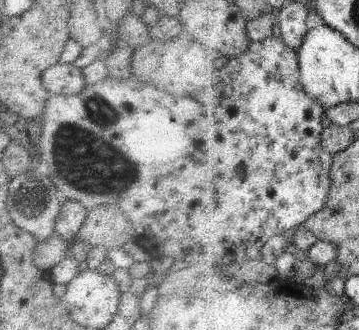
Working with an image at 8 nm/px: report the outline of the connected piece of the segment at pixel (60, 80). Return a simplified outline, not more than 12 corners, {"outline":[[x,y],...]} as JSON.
{"outline":[[58,61],[42,74],[50,95],[75,96],[86,86],[74,64]]}

